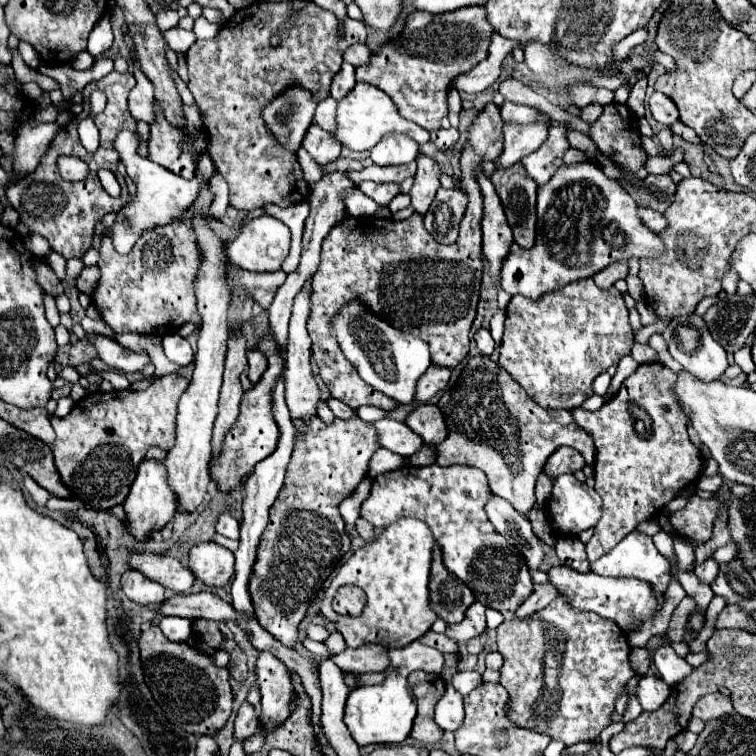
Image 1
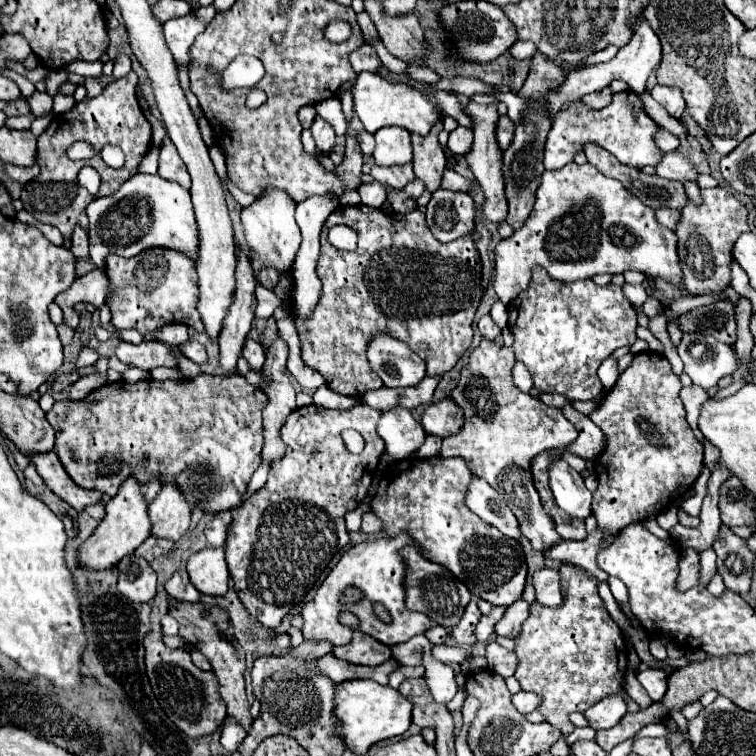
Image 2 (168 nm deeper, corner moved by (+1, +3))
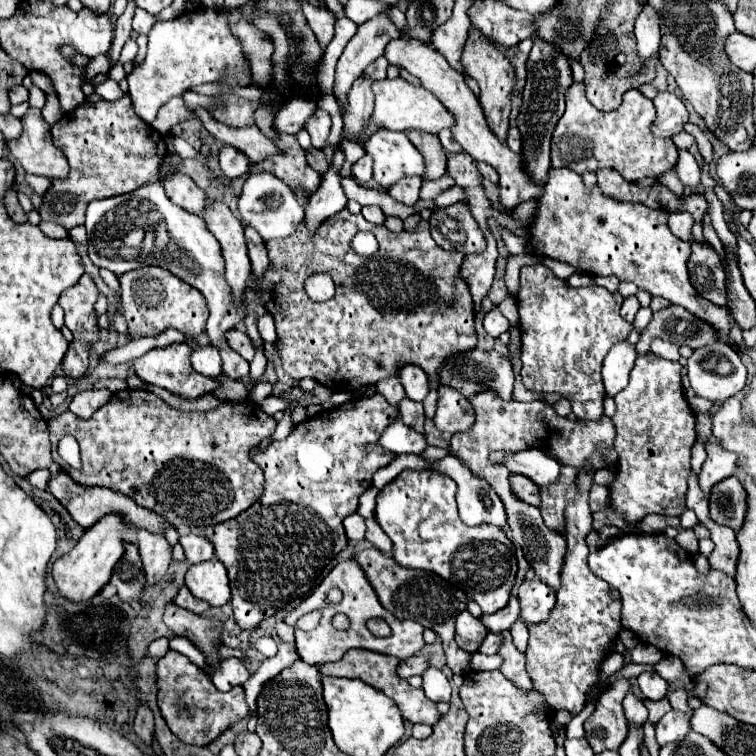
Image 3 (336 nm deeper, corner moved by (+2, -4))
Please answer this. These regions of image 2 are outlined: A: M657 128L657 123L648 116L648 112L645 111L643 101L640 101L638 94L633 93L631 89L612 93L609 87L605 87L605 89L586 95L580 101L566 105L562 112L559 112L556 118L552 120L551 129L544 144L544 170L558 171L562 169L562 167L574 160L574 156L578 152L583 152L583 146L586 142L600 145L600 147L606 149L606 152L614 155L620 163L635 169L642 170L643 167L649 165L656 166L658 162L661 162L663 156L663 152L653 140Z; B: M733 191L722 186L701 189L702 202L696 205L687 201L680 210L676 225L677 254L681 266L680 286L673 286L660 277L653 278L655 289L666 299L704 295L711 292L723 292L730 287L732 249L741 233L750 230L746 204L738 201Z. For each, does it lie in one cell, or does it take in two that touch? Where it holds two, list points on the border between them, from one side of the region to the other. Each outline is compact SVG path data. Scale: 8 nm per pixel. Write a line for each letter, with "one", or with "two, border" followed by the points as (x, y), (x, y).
A: two, border (613, 93), (609, 103), (602, 108), (592, 109), (581, 101)
B: one

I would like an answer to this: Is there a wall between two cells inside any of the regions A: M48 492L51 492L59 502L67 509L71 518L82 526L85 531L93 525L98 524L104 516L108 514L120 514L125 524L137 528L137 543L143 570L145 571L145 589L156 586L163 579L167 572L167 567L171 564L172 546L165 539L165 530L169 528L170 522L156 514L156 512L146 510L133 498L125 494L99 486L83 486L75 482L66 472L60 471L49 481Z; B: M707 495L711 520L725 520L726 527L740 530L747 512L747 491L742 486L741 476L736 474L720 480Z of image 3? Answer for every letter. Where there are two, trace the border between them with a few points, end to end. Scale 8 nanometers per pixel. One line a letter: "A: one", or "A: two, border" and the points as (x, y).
A: two, border (137, 529), (144, 528), (152, 532), (160, 532), (163, 535)
B: one

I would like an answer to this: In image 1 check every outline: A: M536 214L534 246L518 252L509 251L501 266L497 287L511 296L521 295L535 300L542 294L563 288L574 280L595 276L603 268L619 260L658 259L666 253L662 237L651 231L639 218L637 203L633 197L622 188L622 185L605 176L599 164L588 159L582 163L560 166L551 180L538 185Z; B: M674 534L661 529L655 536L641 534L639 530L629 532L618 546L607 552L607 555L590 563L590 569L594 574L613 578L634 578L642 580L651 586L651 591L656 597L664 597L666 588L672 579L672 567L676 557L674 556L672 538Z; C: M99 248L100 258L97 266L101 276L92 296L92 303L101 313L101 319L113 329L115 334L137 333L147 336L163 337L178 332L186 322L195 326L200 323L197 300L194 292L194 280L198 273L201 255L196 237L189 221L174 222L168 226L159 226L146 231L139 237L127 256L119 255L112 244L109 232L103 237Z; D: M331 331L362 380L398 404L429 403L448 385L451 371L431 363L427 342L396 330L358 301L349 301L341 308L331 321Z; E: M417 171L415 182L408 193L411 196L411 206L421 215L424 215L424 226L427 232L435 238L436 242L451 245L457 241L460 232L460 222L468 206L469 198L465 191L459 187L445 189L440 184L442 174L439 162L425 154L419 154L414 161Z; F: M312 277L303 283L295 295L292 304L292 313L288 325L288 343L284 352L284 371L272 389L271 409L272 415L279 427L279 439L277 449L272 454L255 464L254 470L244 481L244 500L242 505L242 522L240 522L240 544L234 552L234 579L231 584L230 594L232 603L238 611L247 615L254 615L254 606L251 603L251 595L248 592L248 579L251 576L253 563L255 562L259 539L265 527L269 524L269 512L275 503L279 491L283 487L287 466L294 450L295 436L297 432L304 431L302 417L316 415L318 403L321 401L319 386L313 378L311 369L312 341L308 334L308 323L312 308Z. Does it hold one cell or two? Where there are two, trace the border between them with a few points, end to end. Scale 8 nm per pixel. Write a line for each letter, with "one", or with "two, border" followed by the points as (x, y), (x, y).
A: one
B: two, border (652, 536), (654, 545), (673, 564)
C: one
D: two, border (432, 365), (416, 382), (413, 395), (414, 403)
E: two, border (441, 187), (435, 193), (424, 215)
F: two, border (284, 371), (285, 402), (293, 427), (297, 431)

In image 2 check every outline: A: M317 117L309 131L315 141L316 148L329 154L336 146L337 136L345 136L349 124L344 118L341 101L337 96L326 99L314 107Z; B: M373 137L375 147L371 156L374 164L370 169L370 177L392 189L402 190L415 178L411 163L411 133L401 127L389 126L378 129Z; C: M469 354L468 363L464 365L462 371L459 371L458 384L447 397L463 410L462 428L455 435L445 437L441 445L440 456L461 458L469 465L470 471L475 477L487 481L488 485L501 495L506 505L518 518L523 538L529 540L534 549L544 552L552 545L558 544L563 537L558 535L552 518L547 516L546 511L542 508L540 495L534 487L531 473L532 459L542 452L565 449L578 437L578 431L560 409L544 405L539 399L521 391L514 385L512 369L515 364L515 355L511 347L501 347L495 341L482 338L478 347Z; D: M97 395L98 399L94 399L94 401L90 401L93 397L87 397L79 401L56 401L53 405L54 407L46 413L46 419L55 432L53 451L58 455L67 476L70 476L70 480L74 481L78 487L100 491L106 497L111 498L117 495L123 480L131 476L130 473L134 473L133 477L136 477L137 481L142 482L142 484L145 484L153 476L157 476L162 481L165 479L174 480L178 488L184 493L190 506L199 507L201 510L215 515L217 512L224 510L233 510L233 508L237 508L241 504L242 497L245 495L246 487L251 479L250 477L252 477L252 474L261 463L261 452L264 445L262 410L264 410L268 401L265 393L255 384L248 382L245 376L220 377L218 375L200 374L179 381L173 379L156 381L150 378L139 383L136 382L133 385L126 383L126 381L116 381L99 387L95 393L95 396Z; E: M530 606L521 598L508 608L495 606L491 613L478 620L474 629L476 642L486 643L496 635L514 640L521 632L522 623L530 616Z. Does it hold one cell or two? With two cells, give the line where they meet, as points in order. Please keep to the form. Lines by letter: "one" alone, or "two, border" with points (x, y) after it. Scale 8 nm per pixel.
A: two, border (317, 116), (320, 116), (333, 129), (336, 136)
B: two, border (410, 163), (406, 162), (390, 166), (374, 164)
C: one
D: one
E: two, border (506, 608), (494, 625), (494, 632), (496, 634)

